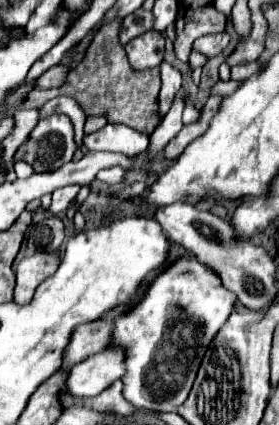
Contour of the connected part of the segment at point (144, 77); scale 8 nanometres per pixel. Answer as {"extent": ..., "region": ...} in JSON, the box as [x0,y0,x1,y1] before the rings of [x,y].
{"extent":[19,18,161,136],"region":[[[121,18],[107,22],[93,38],[83,62],[77,68],[73,68],[71,74],[67,74],[67,80],[59,88],[33,90],[19,110],[39,108],[47,100],[65,94],[65,96],[75,98],[83,106],[85,114],[105,116],[109,124],[125,124],[133,130],[139,130],[143,134],[151,136],[153,130],[161,122],[159,102],[157,102],[159,82],[161,82],[159,68],[151,68],[151,70],[143,70],[143,72],[131,70],[125,48],[119,44],[119,28],[121,28]]]}

